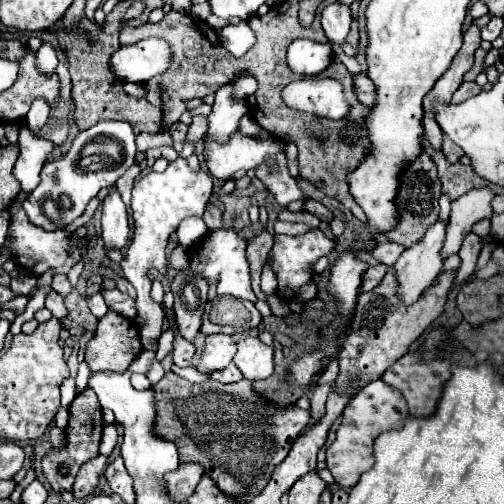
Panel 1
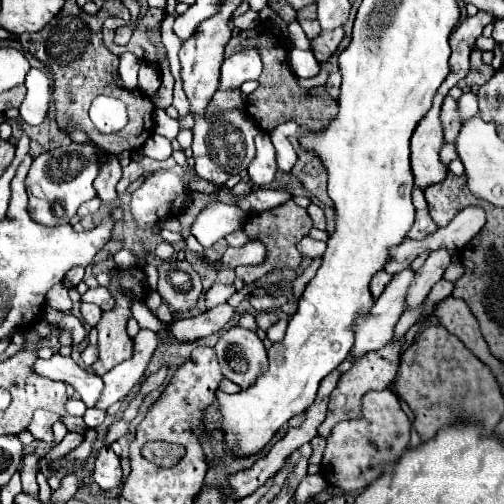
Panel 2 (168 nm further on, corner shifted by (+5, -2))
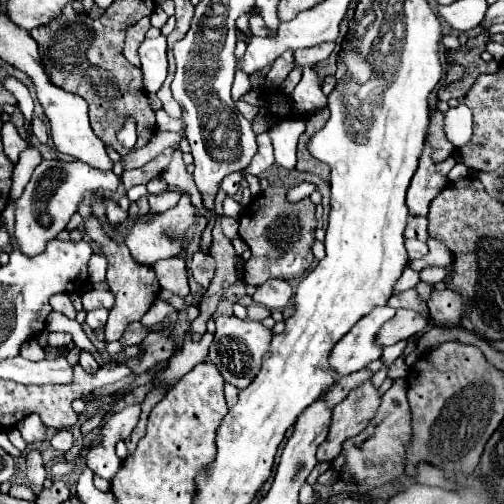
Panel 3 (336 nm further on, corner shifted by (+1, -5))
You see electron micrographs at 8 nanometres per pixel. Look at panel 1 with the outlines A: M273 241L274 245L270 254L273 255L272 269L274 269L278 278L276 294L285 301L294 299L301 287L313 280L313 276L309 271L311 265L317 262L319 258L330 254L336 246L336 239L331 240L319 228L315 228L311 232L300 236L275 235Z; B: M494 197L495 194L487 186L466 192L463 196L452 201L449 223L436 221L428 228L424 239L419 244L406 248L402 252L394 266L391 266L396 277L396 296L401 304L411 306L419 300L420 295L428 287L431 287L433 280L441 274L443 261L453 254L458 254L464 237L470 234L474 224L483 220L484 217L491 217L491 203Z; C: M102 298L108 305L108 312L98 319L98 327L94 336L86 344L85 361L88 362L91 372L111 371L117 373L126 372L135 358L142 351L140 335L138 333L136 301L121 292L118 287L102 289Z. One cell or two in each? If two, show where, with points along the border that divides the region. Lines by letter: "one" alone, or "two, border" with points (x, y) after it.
A: one
B: two, border (447, 223), (439, 250), (442, 261)
C: two, border (108, 309), (113, 309), (125, 317), (134, 319)

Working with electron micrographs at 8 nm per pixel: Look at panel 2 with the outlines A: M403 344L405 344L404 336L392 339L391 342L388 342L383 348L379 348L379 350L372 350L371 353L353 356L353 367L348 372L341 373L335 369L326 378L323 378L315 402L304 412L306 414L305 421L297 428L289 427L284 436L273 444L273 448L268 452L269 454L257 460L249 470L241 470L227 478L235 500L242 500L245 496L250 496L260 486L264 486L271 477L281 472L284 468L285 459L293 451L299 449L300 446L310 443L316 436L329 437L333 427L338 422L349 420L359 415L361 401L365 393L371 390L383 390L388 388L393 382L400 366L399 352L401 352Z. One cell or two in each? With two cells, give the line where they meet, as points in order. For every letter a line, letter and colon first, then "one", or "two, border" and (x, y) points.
A: two, border (342, 373), (330, 391), (325, 417), (317, 428), (318, 435)

